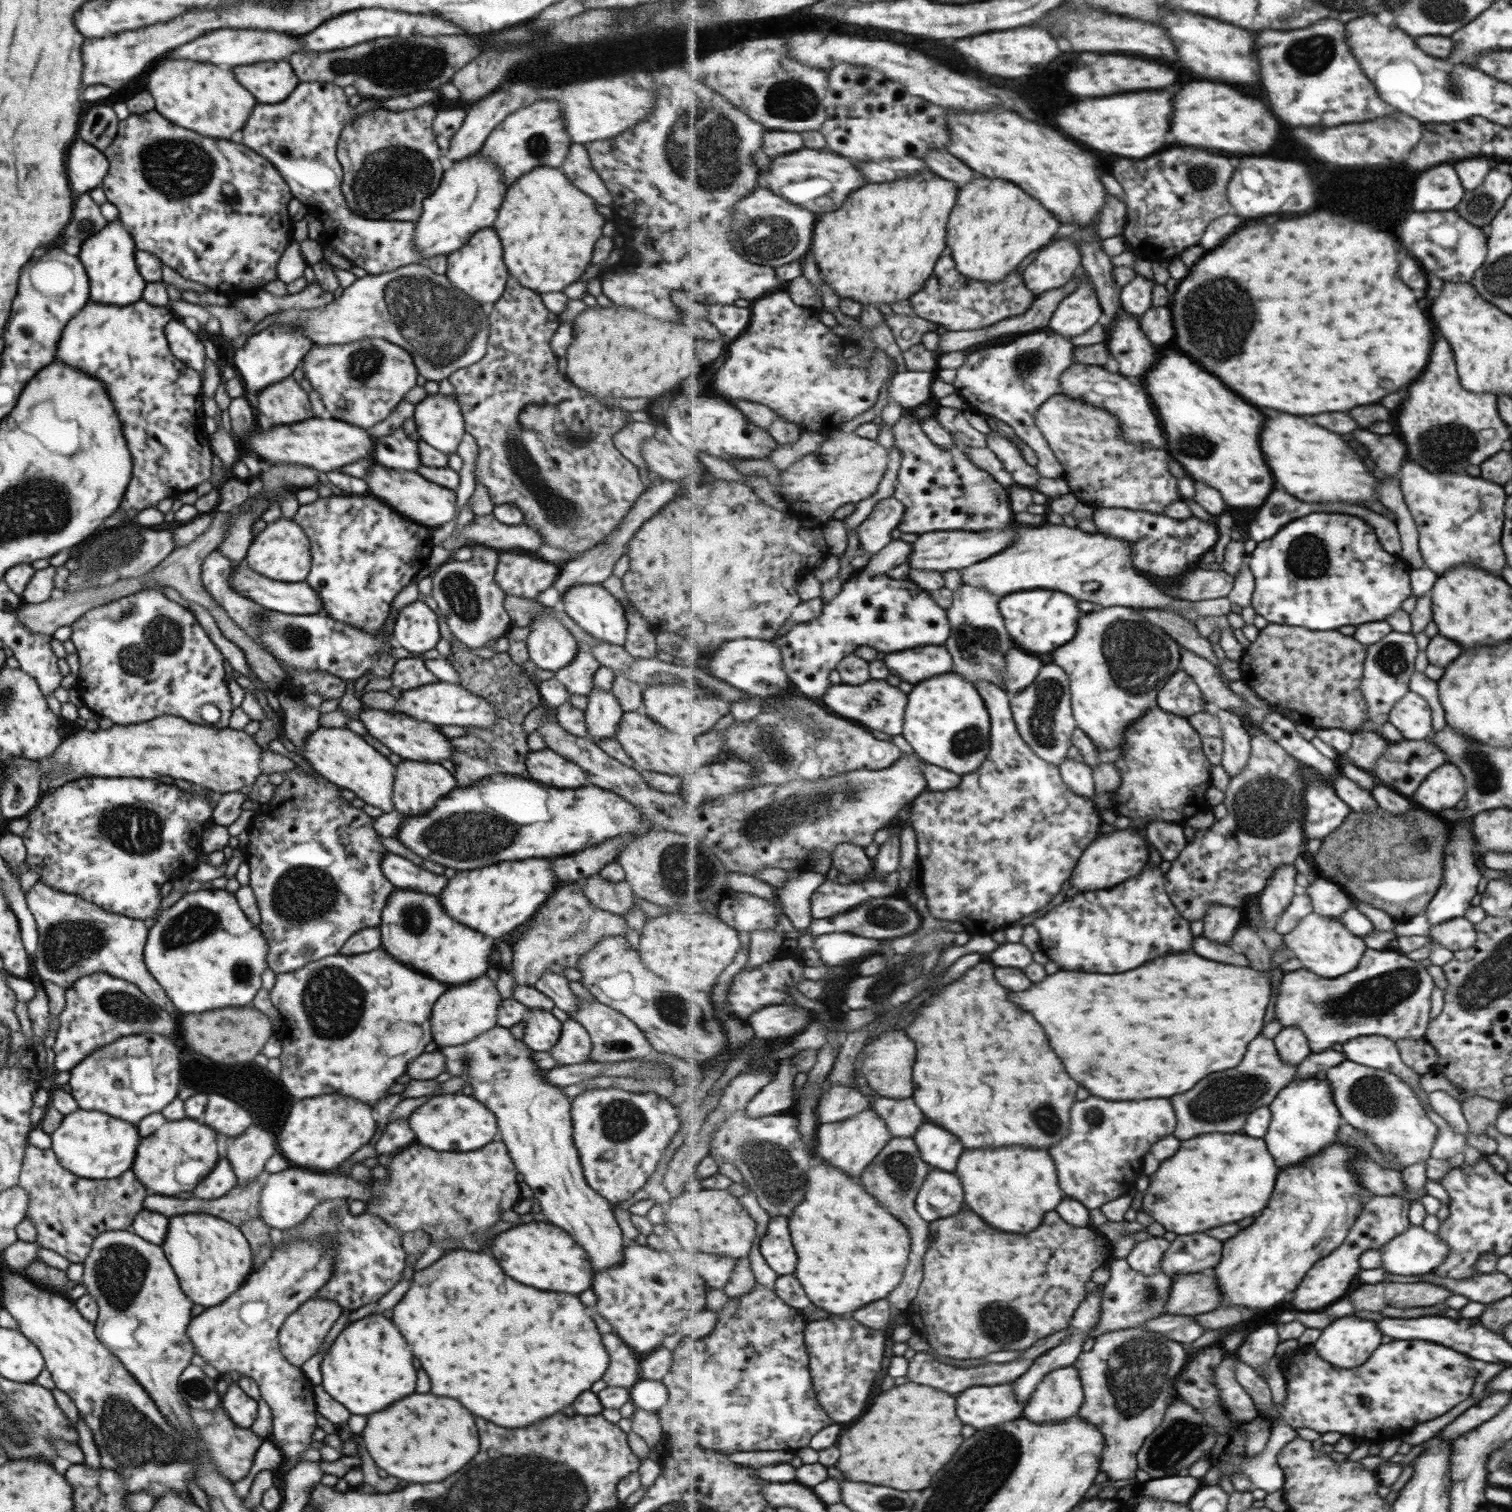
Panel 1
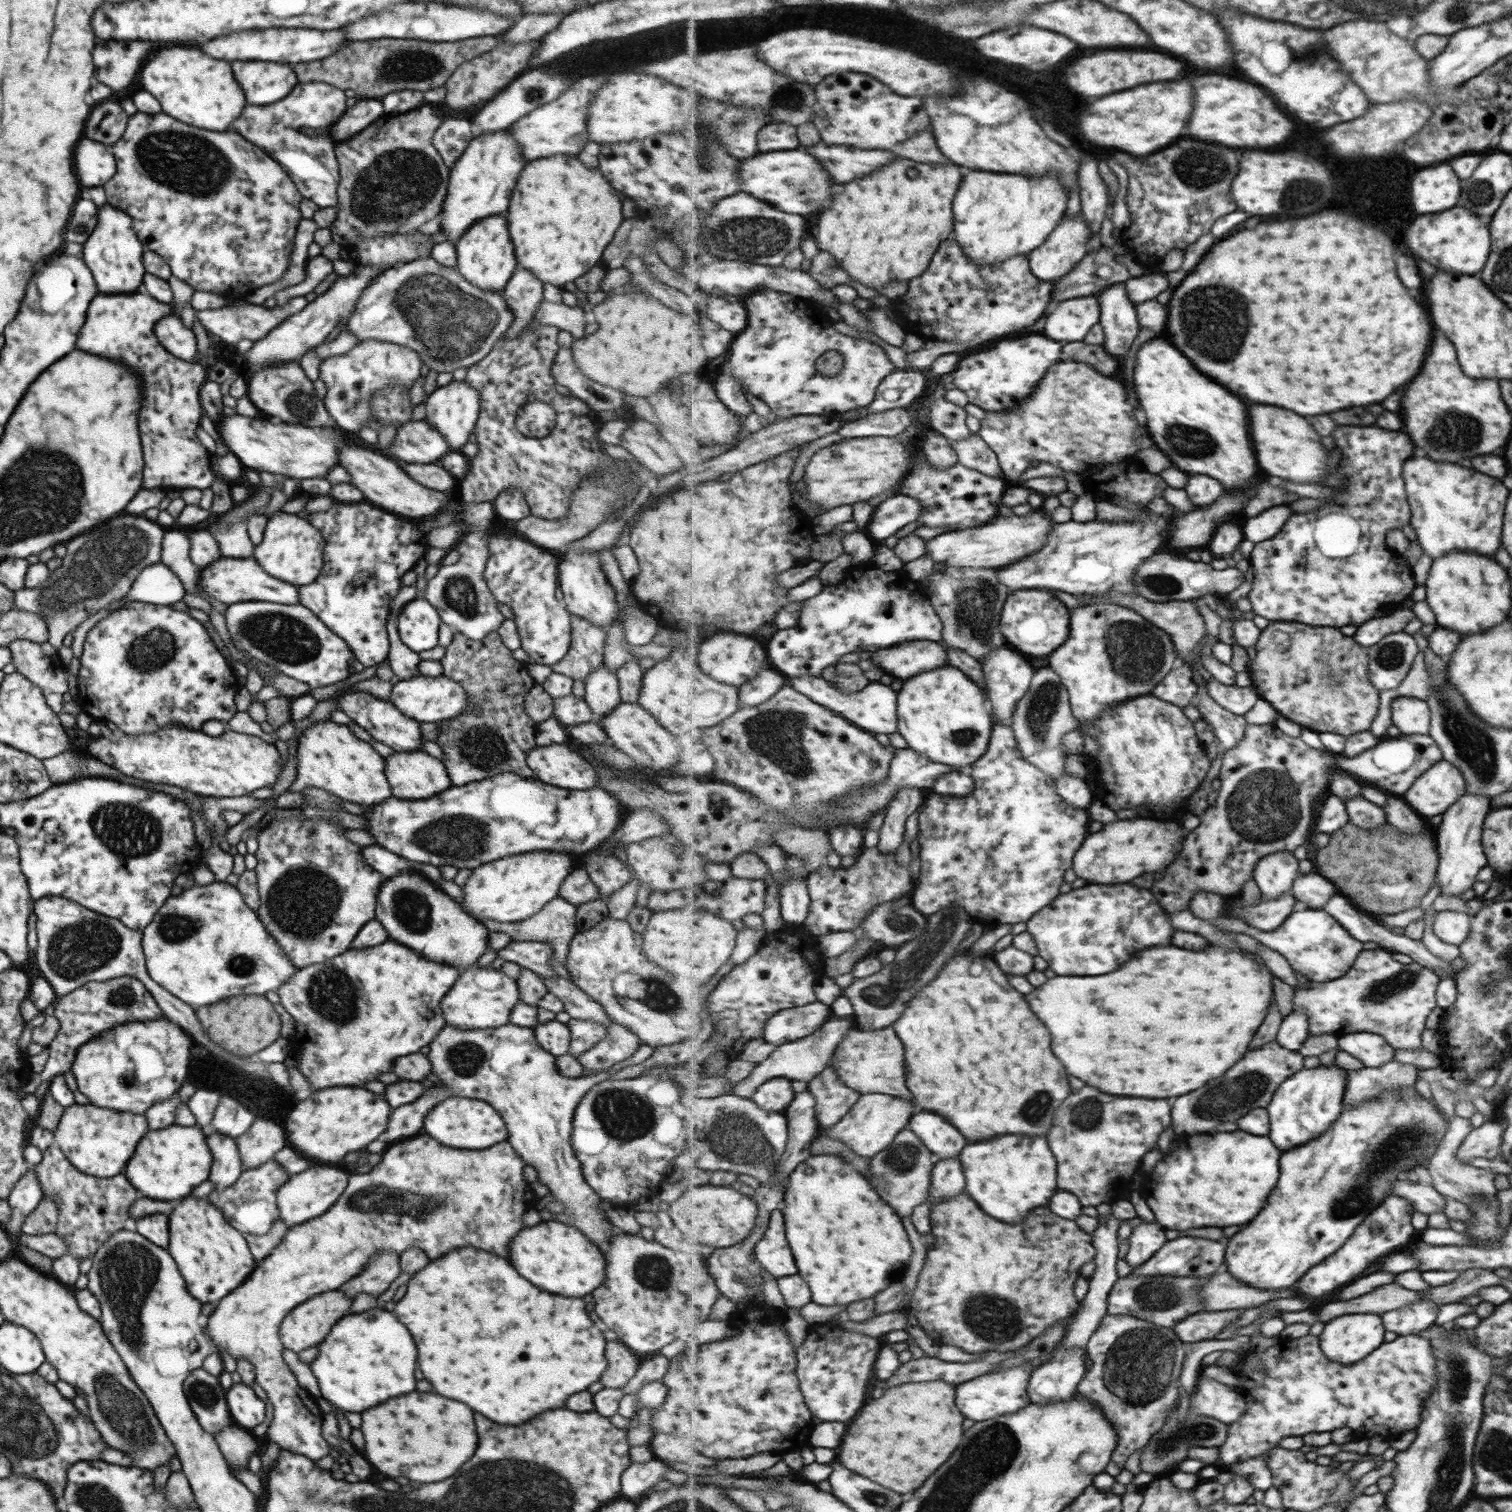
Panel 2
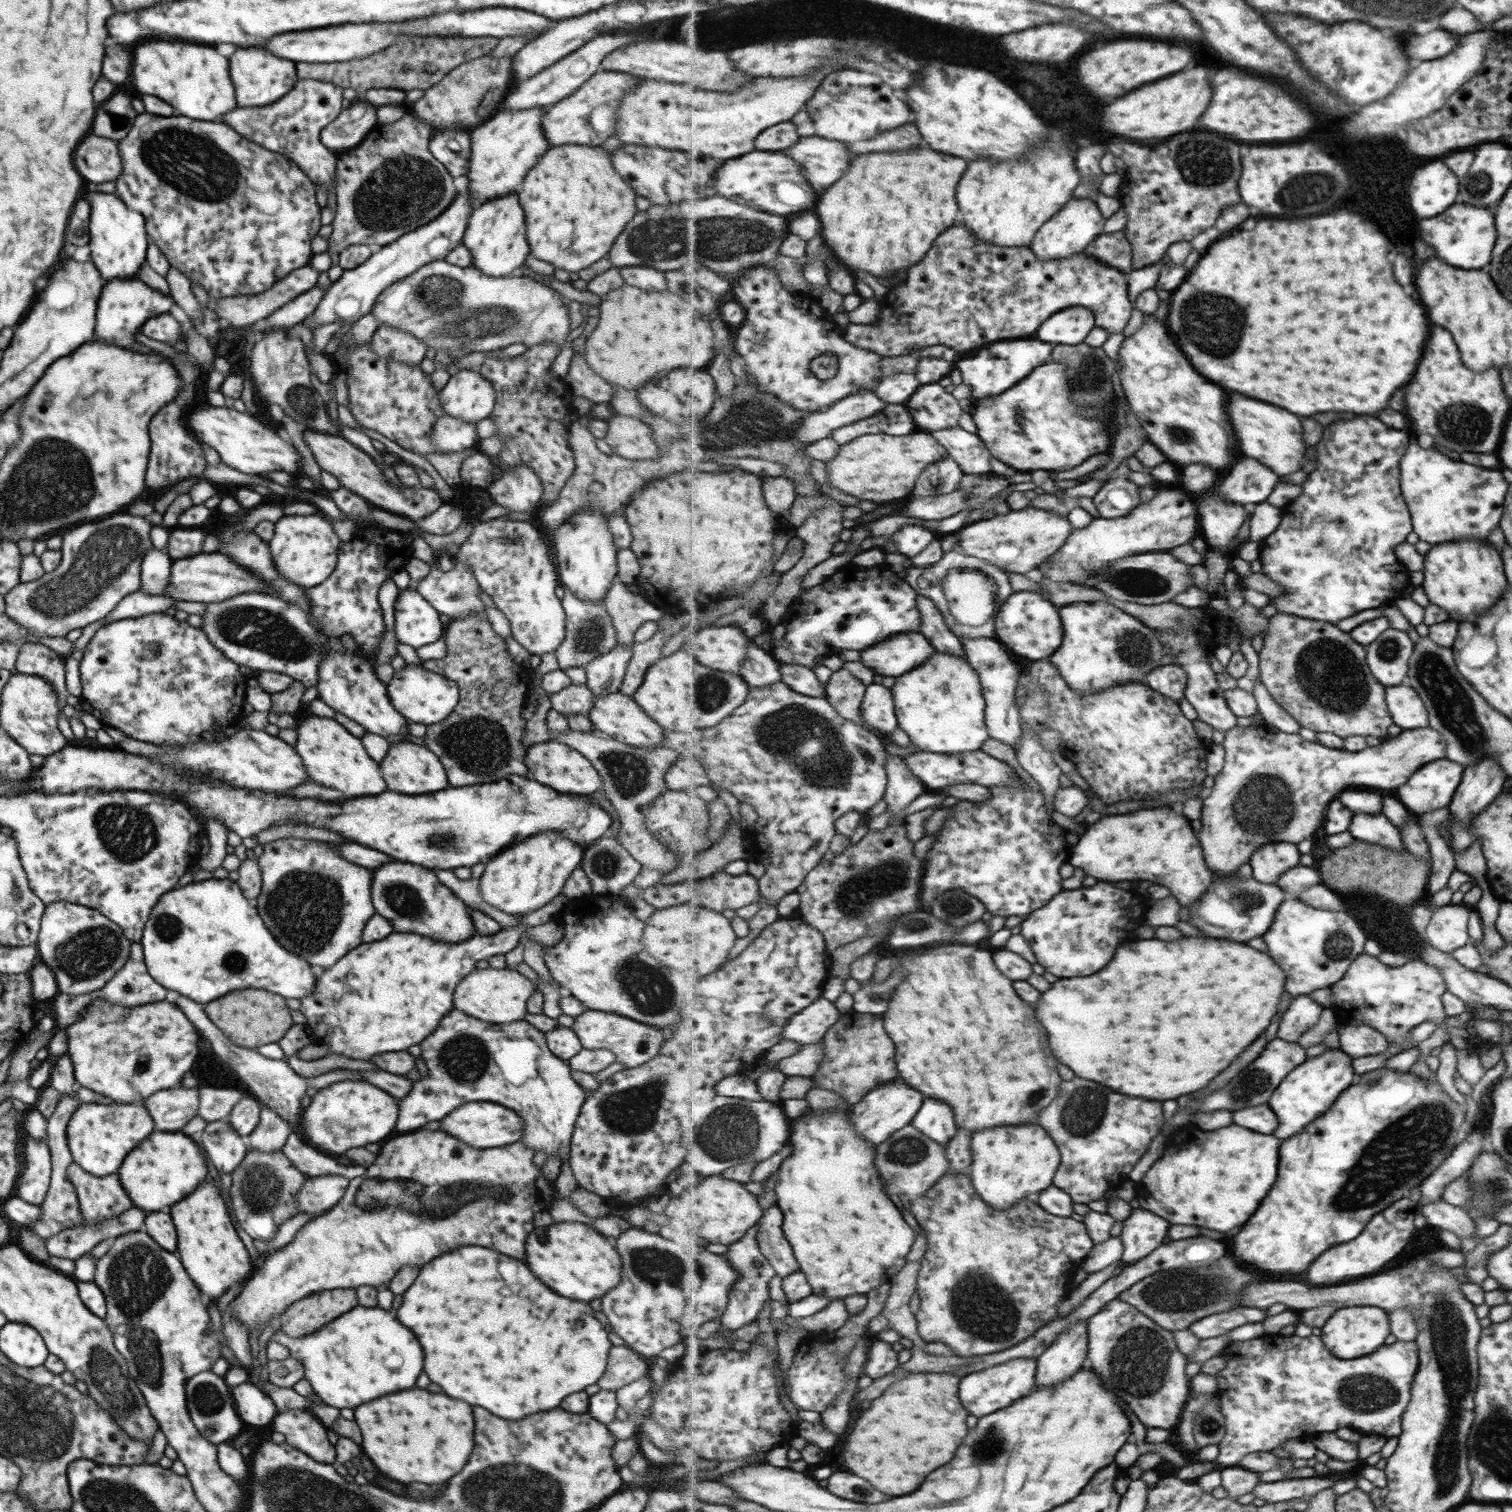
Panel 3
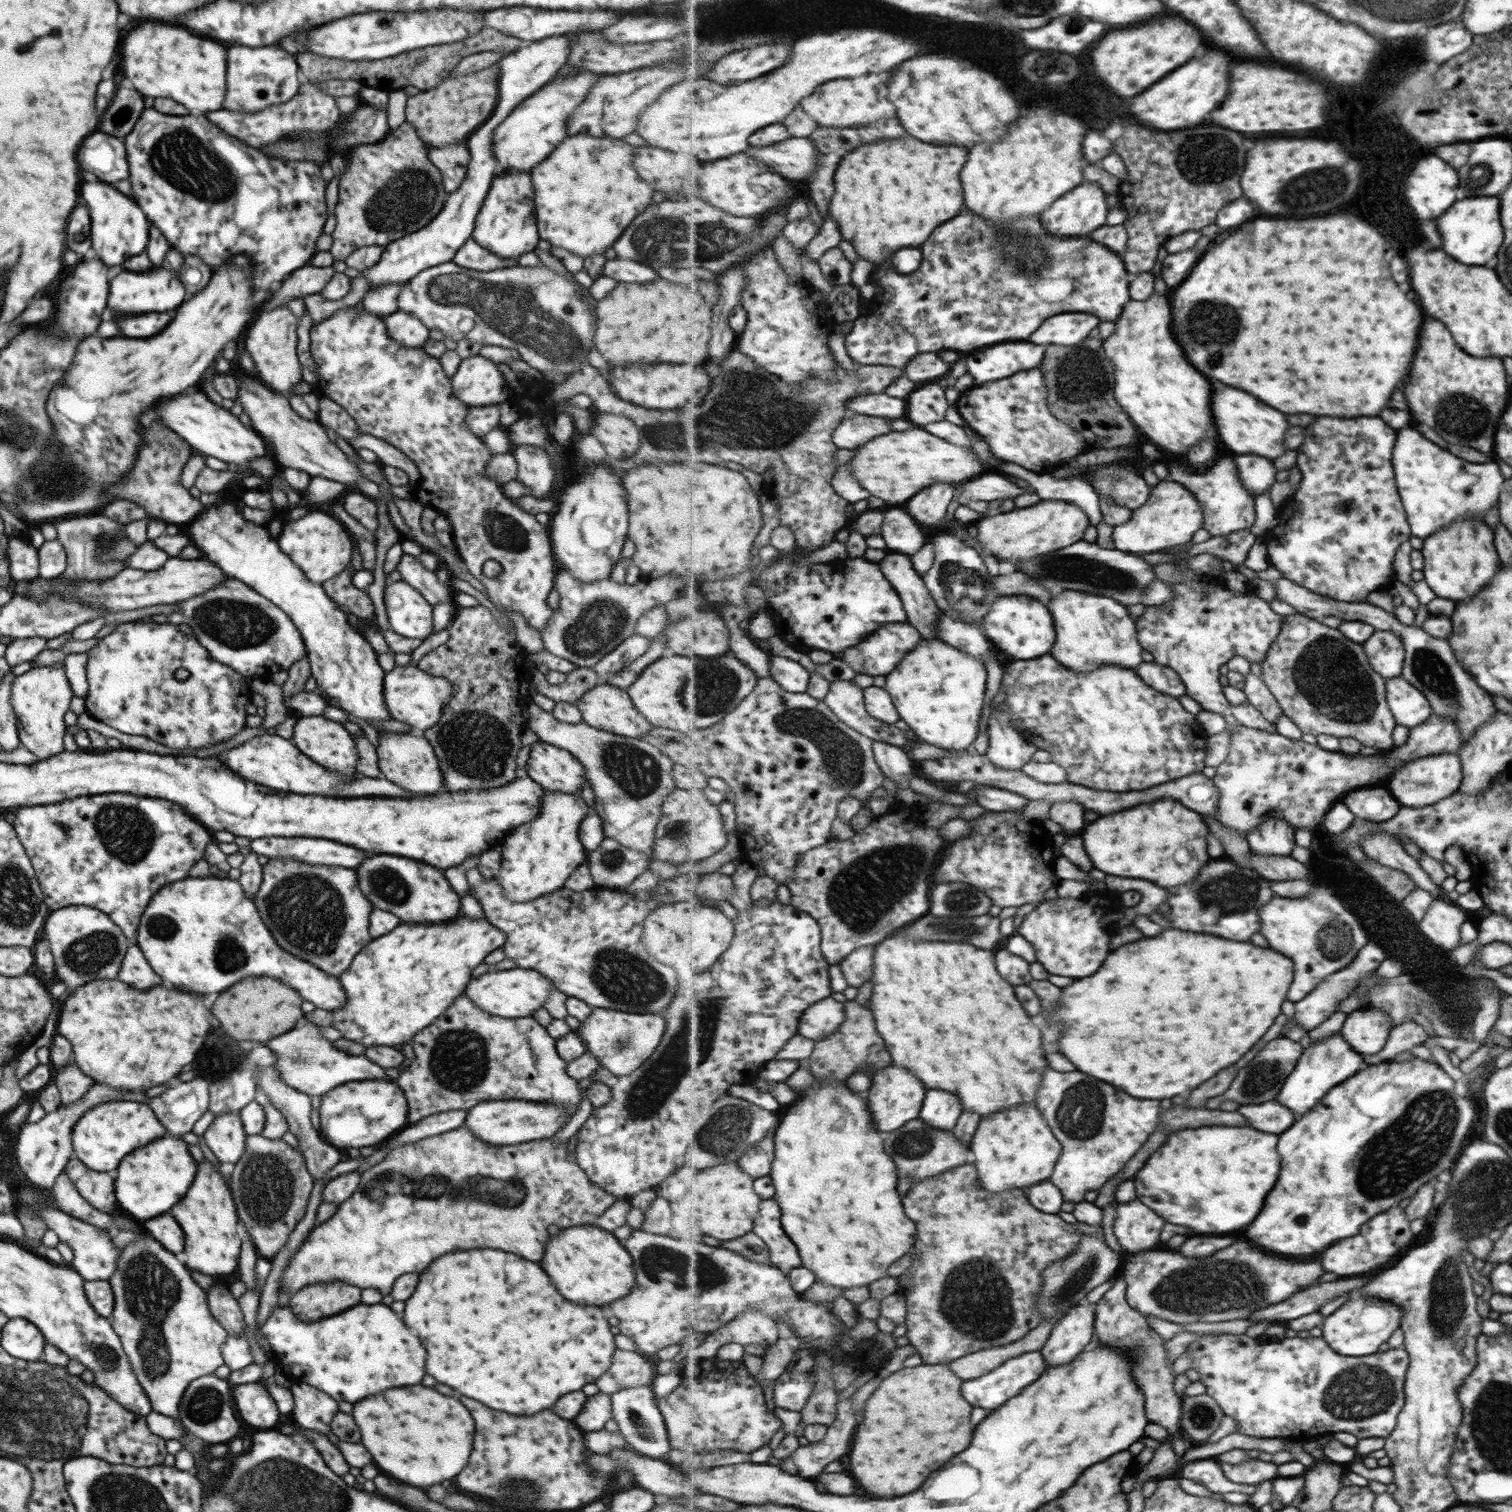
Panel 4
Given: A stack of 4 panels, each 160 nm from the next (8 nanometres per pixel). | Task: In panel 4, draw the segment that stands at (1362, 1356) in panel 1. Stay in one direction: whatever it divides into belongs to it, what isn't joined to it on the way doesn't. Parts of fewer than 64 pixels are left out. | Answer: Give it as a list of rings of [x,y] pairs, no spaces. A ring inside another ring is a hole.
[[[1359,1297],[1347,1302],[1343,1308],[1339,1308],[1339,1312],[1327,1318],[1322,1337],[1339,1354],[1356,1357],[1370,1355],[1377,1352],[1389,1335],[1401,1326],[1402,1313],[1402,1309],[1392,1302],[1375,1297]]]

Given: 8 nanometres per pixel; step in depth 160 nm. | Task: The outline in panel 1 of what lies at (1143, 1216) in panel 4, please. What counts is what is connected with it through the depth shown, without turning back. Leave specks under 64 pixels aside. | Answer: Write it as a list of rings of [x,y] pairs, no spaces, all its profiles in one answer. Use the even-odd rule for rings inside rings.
[[[1150,1236],[1136,1243],[1131,1252],[1126,1256],[1127,1263],[1137,1272],[1145,1276],[1163,1274],[1163,1259],[1166,1250],[1171,1246],[1169,1240],[1163,1237]]]

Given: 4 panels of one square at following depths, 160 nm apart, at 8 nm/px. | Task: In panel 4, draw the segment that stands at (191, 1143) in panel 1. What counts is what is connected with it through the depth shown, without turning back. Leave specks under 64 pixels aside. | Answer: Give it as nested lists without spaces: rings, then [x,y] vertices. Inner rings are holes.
[[[179,1136],[175,1138],[177,1140],[159,1138],[123,1156],[119,1162],[115,1176],[115,1199],[128,1216],[131,1214],[133,1218],[139,1218],[140,1223],[141,1220],[167,1212],[173,1204],[177,1204],[195,1176],[197,1163],[189,1156],[187,1144]]]

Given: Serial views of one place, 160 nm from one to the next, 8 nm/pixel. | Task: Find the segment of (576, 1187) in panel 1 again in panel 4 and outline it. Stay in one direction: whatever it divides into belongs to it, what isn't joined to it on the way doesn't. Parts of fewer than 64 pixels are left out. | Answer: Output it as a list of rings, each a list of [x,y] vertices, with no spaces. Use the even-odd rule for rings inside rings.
[[[463,994],[457,996],[457,1000],[453,1000],[453,1004],[443,1012],[443,1016],[439,1016],[437,1022],[429,1024],[427,1028],[423,1028],[423,1032],[417,1032],[411,1038],[415,1056],[409,1066],[413,1068],[401,1072],[395,1082],[403,1090],[405,1100],[409,1104],[407,1122],[417,1122],[430,1114],[450,1110],[469,1110],[481,1100],[507,1100],[507,1098],[519,1098],[533,1103],[553,1103],[561,1106],[569,1118],[576,1110],[576,1105],[583,1094],[577,1086],[577,1081],[566,1073],[566,1062],[556,1053],[555,1041],[556,1039],[552,1039],[547,1034],[546,1028],[537,1024],[531,1016],[504,1019],[488,1012],[481,1012]],[[521,1046],[527,1046],[529,1058],[507,1058],[511,1052],[517,1052]]]

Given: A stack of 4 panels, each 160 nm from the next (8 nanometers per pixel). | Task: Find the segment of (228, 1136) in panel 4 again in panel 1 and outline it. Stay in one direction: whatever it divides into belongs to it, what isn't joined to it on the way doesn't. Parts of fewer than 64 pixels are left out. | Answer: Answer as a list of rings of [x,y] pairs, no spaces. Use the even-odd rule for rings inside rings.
[[[219,1158],[213,1170],[195,1186],[193,1198],[220,1198],[237,1184],[236,1174],[225,1158]]]

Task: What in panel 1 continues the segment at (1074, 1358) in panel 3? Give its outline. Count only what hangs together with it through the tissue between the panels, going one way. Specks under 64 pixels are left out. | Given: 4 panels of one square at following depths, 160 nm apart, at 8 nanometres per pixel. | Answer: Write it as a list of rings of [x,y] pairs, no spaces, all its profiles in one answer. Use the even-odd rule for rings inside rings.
[[[1073,1365],[1060,1368],[1045,1375],[1045,1378],[1036,1386],[1029,1402],[1024,1408],[1024,1417],[1033,1422],[1061,1422],[1080,1414],[1081,1407],[1086,1399],[1082,1377],[1079,1369]]]

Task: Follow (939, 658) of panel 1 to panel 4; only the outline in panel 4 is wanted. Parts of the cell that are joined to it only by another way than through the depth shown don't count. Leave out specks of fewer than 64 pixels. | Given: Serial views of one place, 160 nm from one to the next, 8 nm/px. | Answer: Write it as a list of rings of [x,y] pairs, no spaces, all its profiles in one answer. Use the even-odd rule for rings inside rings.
[[[909,621],[906,623],[887,623],[881,627],[879,632],[869,635],[863,642],[856,644],[853,648],[847,648],[843,652],[842,660],[847,662],[857,673],[875,676],[887,676],[891,674],[897,664],[905,658],[909,650],[917,646],[917,642],[923,640],[923,636]]]

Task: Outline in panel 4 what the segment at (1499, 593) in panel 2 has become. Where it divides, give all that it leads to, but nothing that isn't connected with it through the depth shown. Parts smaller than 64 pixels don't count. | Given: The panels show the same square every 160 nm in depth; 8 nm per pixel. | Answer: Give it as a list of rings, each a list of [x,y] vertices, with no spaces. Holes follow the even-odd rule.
[[[1459,519],[1435,534],[1426,536],[1422,539],[1422,547],[1418,551],[1422,554],[1421,572],[1427,586],[1435,592],[1435,596],[1449,598],[1453,602],[1467,600],[1477,594],[1497,570],[1491,530],[1475,519]]]

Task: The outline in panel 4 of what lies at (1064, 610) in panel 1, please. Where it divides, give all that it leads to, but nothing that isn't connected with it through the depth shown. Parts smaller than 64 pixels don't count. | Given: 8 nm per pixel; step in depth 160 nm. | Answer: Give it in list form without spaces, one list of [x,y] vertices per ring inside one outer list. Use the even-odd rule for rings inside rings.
[[[1003,596],[993,606],[991,612],[985,616],[985,634],[995,642],[997,648],[1005,650],[1017,660],[1033,660],[1051,652],[1057,632],[1053,624],[1053,616],[1049,608],[1031,598],[1031,596]]]

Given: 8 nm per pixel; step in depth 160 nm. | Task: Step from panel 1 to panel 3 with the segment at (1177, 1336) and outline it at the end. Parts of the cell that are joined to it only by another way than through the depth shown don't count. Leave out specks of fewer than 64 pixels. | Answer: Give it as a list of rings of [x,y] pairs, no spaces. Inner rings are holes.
[[[1235,1308],[1231,1312],[1223,1312],[1217,1316],[1209,1316],[1205,1320],[1194,1322],[1188,1330],[1199,1339],[1215,1338],[1227,1334],[1238,1326],[1251,1322],[1263,1322],[1267,1318],[1267,1310],[1259,1308]]]

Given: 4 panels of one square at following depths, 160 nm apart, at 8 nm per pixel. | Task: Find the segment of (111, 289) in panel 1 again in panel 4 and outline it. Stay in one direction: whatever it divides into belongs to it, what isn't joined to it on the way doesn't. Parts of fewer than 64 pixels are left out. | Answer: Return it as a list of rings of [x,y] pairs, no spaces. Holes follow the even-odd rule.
[[[99,180],[83,181],[79,192],[81,192],[79,200],[86,206],[90,218],[90,247],[97,252],[103,264],[109,264],[111,268],[117,264],[117,268],[121,268],[125,259],[144,252],[151,224],[133,200],[117,192],[109,183]]]

